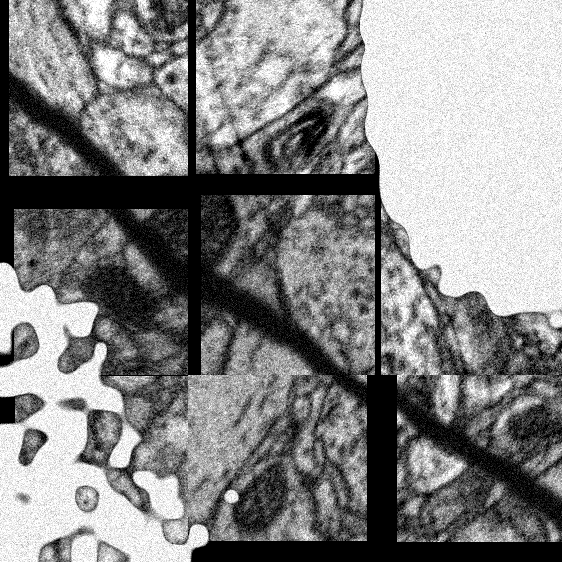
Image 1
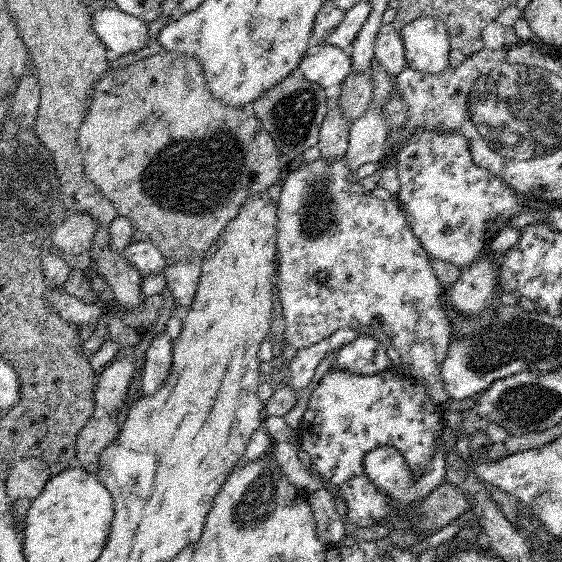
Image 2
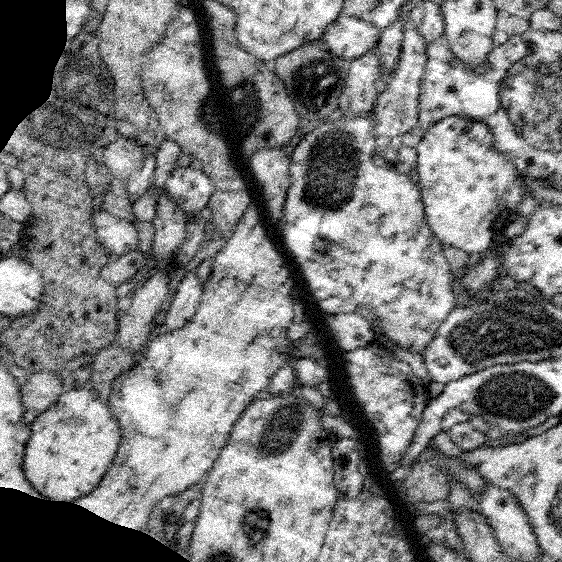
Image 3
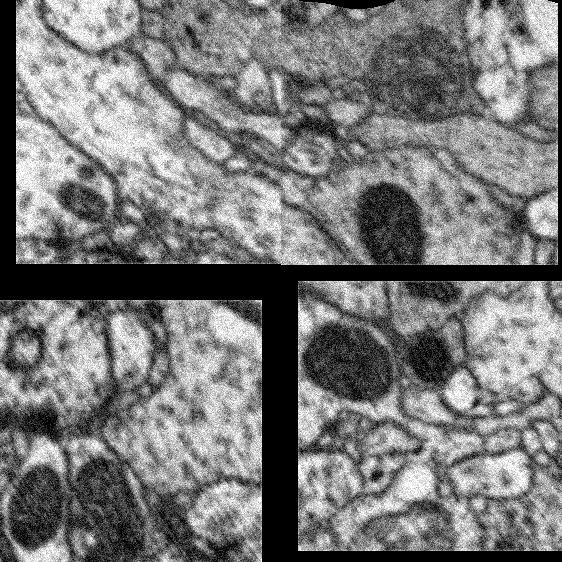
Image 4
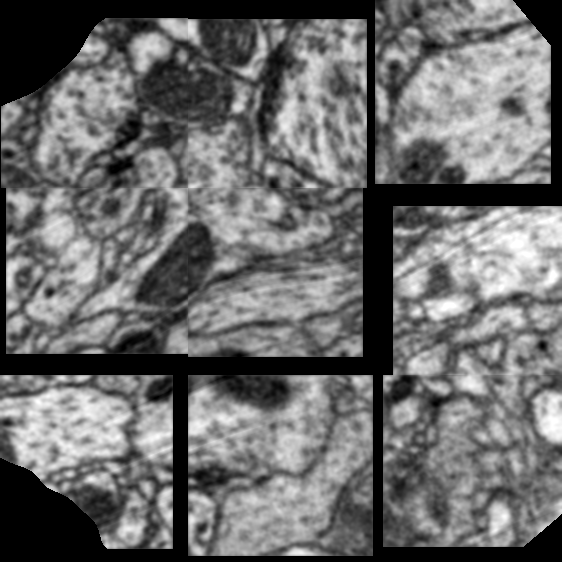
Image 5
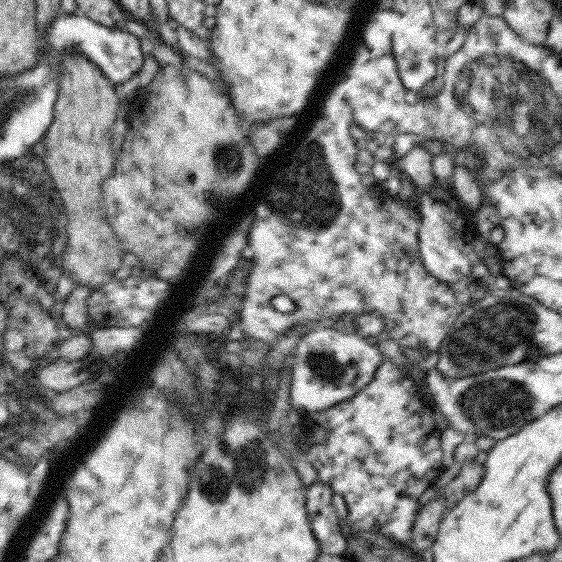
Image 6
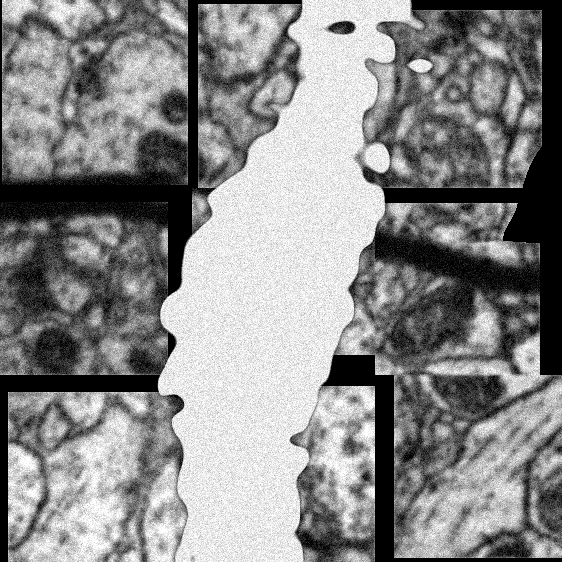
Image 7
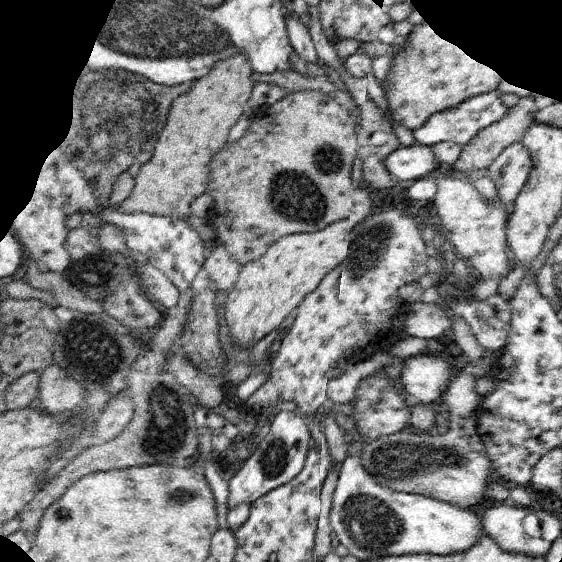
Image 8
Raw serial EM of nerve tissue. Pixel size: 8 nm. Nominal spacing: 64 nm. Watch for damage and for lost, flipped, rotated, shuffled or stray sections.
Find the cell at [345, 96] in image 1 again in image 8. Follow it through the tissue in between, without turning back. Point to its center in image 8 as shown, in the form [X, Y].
[416, 161]

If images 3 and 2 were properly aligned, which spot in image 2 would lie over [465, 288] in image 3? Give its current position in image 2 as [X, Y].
[460, 304]

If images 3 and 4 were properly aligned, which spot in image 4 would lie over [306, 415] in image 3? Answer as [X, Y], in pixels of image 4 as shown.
[84, 222]

